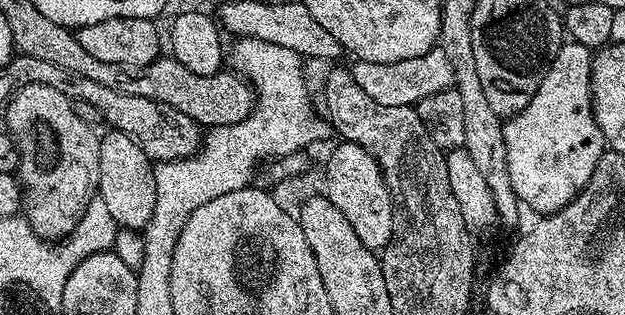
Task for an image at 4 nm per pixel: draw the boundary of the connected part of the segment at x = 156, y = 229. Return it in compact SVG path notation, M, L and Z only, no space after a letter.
M238 38L234 51L229 51L228 58L234 61L233 69L241 74L254 88L256 101L254 110L240 124L215 126L205 131L198 153L187 158L177 158L171 162L160 162L155 165L156 176L156 208L152 212L152 220L148 220L142 238L142 263L137 263L136 273L138 287L136 292L154 292L154 276L164 276L164 282L170 282L172 276L172 252L188 216L200 208L200 204L208 204L208 200L216 200L216 196L224 196L228 192L247 189L258 170L258 162L266 162L269 158L282 158L270 166L270 174L274 178L294 178L306 166L306 158L302 154L292 154L302 150L313 142L322 142L331 137L332 127L329 121L314 115L310 107L310 90L306 87L306 74L302 71L304 59L302 55L282 48L280 44L268 44L255 38Z

